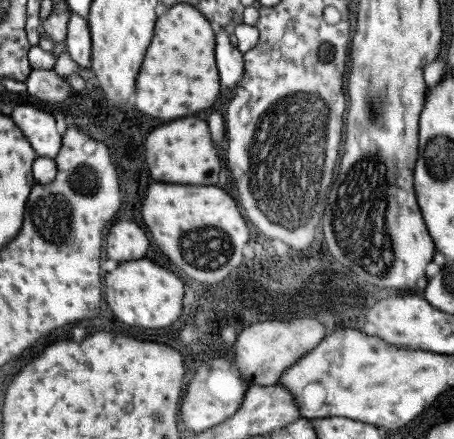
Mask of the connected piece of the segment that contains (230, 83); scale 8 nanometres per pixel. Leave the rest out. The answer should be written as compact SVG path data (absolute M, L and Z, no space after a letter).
M221 26L220 28L215 27L213 34L216 43L214 57L216 57L218 75L220 75L220 85L224 89L232 91L236 87L237 81L242 77L243 53L238 51L232 36L226 34Z

